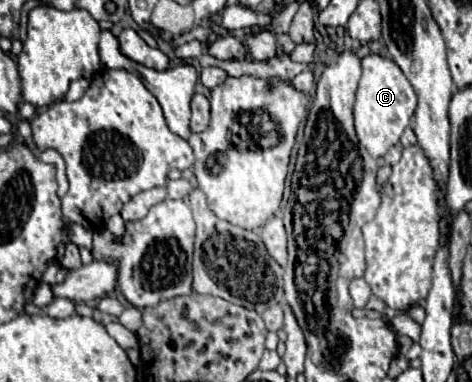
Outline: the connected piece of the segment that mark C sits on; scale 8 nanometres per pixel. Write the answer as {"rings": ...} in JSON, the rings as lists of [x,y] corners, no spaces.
{"rings":[[[371,54],[361,60],[363,74],[357,88],[357,100],[353,106],[355,116],[355,130],[359,136],[361,146],[373,156],[381,158],[393,144],[399,142],[403,130],[409,126],[409,120],[417,108],[417,96],[413,86],[401,72],[401,68],[379,54]]]}

